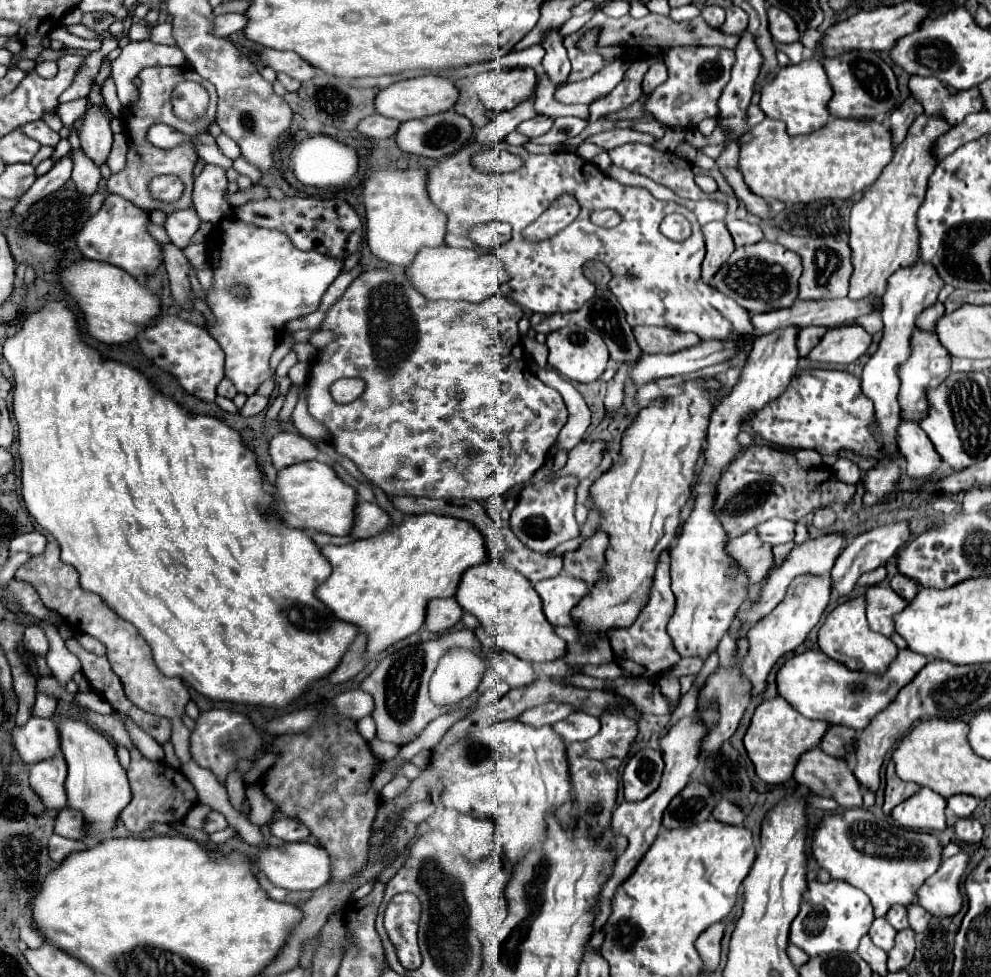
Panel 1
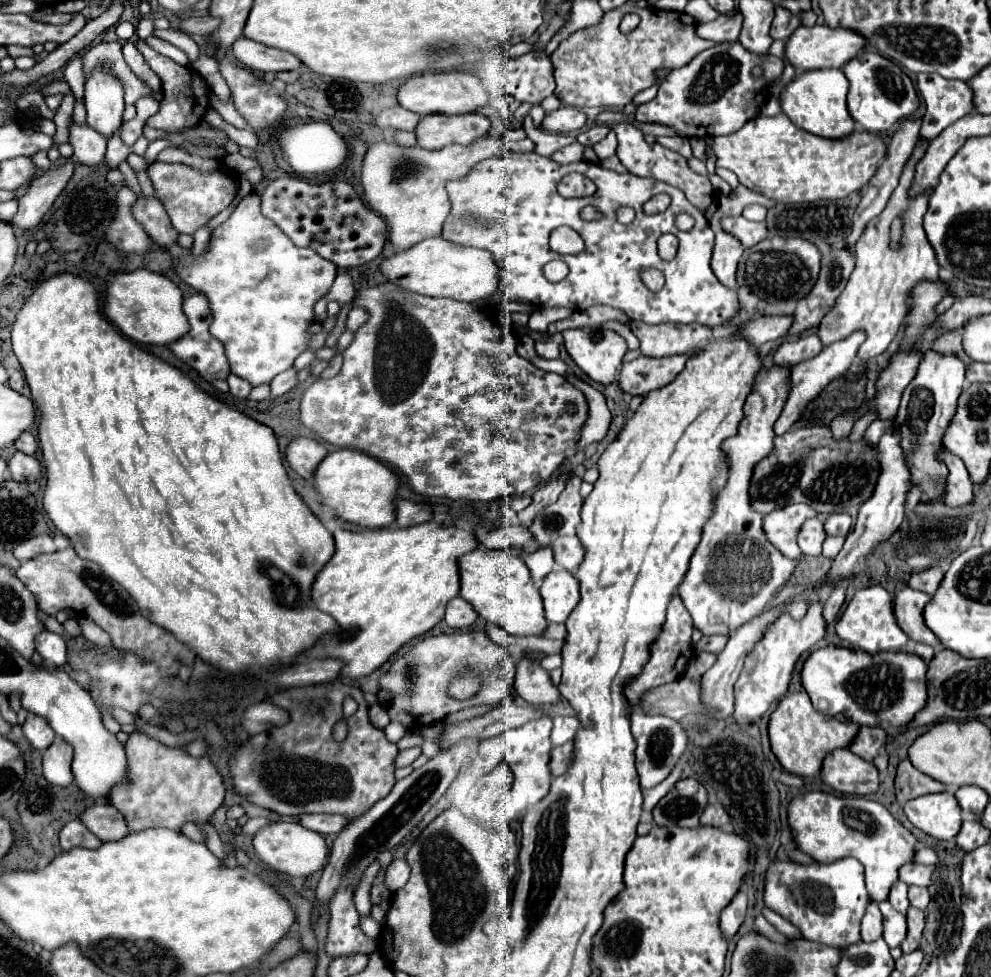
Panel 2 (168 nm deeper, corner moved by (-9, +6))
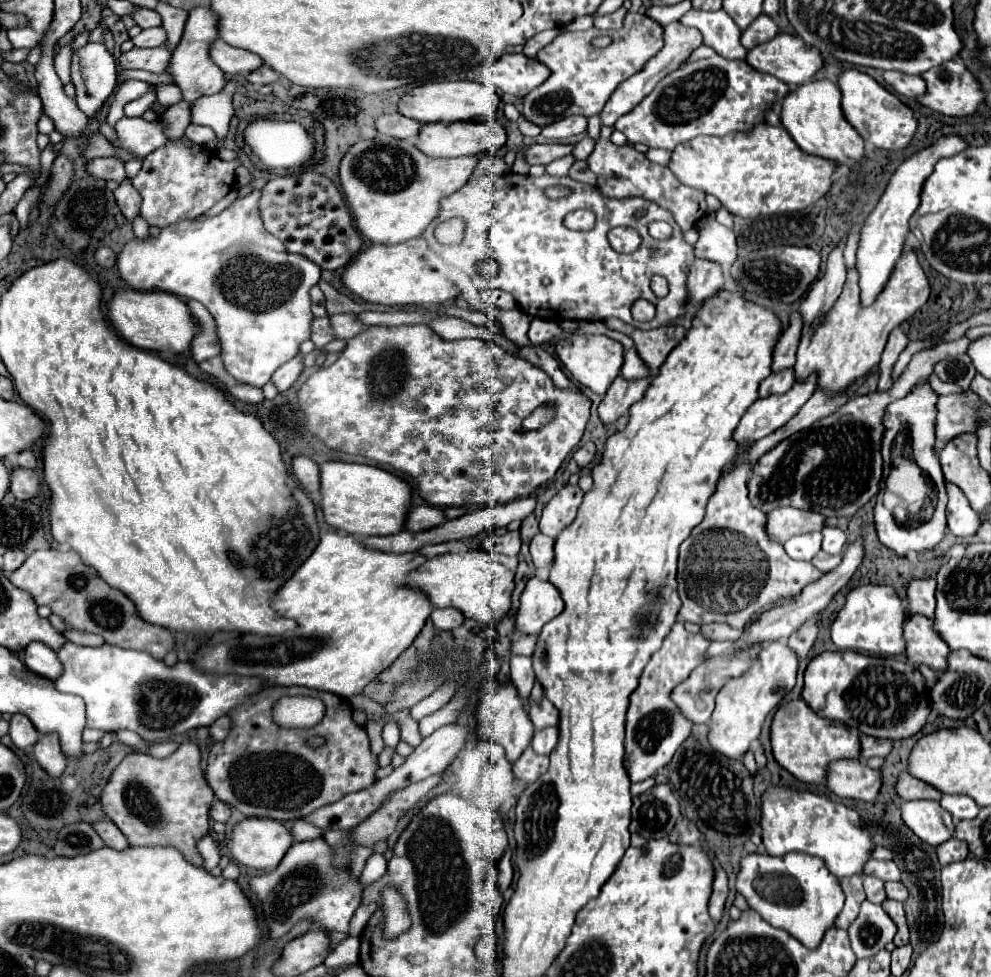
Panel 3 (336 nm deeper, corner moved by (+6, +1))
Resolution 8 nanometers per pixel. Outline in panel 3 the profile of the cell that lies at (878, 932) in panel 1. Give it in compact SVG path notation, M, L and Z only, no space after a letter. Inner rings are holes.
M865 900L861 904L861 912L857 920L849 926L851 948L857 958L873 958L879 950L883 950L895 936L897 926L883 912L879 904Z

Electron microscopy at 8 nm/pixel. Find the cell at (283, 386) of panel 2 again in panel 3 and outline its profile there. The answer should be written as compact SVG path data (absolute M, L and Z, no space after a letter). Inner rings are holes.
M297 354L289 362L285 362L281 368L277 368L271 380L275 382L275 386L279 388L279 392L285 392L297 380L297 376L301 374L301 370L303 370L303 356Z

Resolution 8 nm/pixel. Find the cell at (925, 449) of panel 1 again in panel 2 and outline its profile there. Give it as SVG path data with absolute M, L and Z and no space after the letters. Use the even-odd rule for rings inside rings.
M940 447L938 461L948 467L948 475L944 481L944 501L952 507L972 501L972 481L964 467L964 461L946 451L946 447Z

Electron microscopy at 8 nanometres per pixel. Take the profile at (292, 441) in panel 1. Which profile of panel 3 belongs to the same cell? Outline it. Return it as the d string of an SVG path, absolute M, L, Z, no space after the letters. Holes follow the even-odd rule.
M297 456L293 458L293 478L301 484L301 488L307 492L307 494L313 494L313 492L319 492L319 466L305 458L305 456Z

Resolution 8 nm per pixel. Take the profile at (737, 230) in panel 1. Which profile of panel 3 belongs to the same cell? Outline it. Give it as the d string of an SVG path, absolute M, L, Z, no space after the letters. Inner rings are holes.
M715 214L707 216L699 240L695 244L695 258L711 260L715 264L731 266L737 258L737 242L733 230L721 226L715 220Z

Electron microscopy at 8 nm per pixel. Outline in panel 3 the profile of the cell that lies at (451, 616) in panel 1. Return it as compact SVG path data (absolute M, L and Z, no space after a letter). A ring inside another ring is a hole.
M435 608L431 612L431 620L433 620L435 628L439 628L439 630L453 630L453 628L461 626L465 618L457 608L443 608L443 610Z

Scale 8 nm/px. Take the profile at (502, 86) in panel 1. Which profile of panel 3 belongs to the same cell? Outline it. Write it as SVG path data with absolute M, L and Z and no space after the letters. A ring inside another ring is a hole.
M505 54L489 66L485 80L507 94L523 98L549 76L549 68L545 68L545 64L537 58L527 58L525 54Z

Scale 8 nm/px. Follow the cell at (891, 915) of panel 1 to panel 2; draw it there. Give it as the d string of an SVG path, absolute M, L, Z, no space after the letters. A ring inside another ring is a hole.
M902 881L894 883L892 889L890 889L888 901L890 901L890 905L892 905L896 911L906 913L906 909L910 907L910 903L908 903L908 885L902 883Z

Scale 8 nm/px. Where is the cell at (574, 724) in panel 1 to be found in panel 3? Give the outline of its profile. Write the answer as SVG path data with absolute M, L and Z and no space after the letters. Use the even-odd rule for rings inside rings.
M545 728L545 730L535 732L531 746L533 746L533 750L537 754L549 756L551 750L557 746L557 738L559 738L559 730L557 728Z

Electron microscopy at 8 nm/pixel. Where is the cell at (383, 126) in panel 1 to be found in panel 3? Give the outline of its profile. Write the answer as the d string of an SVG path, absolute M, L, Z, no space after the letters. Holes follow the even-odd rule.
M399 112L397 114L385 114L385 116L377 118L375 126L379 132L395 136L395 138L415 138L417 132L421 130L421 122L407 118L407 116L401 116Z

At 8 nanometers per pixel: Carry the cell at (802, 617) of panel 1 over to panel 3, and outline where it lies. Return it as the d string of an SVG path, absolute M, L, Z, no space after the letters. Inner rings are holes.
M767 642L761 656L753 660L751 668L737 680L731 680L719 694L717 706L709 722L709 744L725 758L743 758L743 754L757 740L767 714L783 700L783 696L795 686L797 656L785 642Z

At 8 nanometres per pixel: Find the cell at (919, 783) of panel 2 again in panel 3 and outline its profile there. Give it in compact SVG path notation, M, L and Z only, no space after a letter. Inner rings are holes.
M903 772L903 774L899 776L897 794L899 794L903 800L919 800L919 798L925 798L925 800L941 800L941 796L943 796L937 788L929 786L929 784L923 782L923 780L913 778L909 772Z

